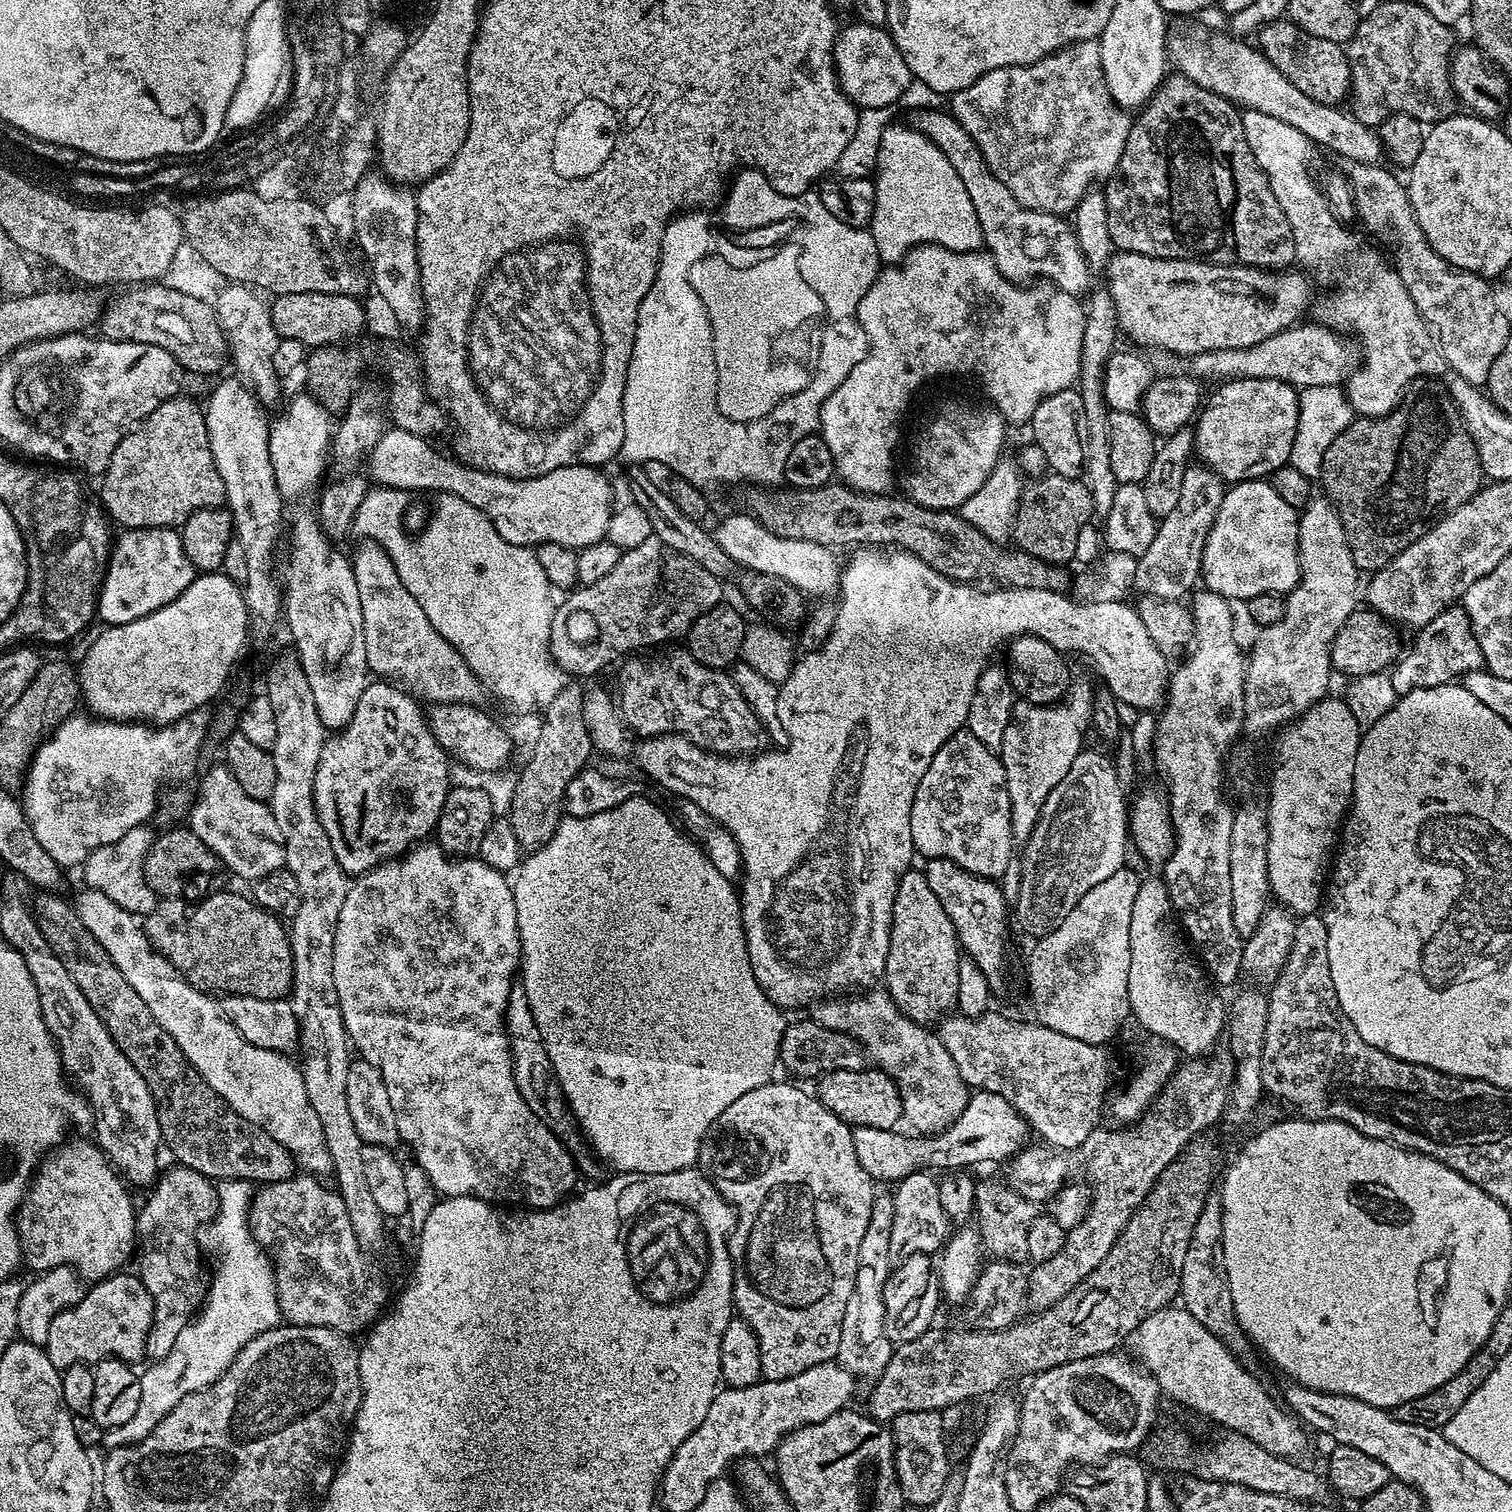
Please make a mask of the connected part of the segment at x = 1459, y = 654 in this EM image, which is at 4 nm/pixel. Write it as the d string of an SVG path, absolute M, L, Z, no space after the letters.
M1447 607L1422 630L1417 631L1412 649L1409 652L1407 649L1395 661L1390 675L1397 697L1405 696L1416 688L1437 688L1443 684L1459 681L1468 673L1485 667L1484 654L1477 629L1474 627L1473 617L1466 607L1456 607Z

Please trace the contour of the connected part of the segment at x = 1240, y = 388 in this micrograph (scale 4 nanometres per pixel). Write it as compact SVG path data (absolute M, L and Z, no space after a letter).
M1229 379L1212 396L1212 405L1208 412L1212 416L1204 416L1200 420L1200 429L1196 432L1194 452L1204 461L1209 469L1224 482L1242 480L1259 480L1285 467L1292 456L1292 443L1298 440L1300 422L1300 397L1297 389L1280 380L1233 380Z

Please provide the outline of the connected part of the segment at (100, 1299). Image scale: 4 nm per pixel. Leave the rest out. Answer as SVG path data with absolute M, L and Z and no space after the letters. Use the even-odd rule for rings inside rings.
M119 1272L106 1280L97 1281L93 1288L76 1306L68 1306L61 1310L50 1324L47 1342L44 1345L45 1352L56 1368L62 1370L62 1362L56 1362L58 1358L72 1358L64 1362L64 1369L76 1364L95 1364L99 1360L120 1357L120 1344L126 1340L126 1318L122 1318L128 1312L128 1288L126 1280L131 1273ZM52 1346L56 1350L52 1350ZM58 1352L60 1356L54 1356Z

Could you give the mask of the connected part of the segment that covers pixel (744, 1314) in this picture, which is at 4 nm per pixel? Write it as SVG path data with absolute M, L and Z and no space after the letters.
M769 1082L750 1090L750 1094L742 1094L742 1098L734 1098L734 1102L730 1102L730 1106L726 1106L726 1110L722 1110L718 1118L714 1118L710 1130L706 1130L700 1142L698 1164L712 1181L712 1185L734 1209L734 1223L728 1233L728 1257L732 1260L732 1299L739 1319L748 1323L760 1343L763 1379L785 1380L802 1374L807 1368L835 1361L842 1334L843 1314L846 1313L850 1294L854 1290L856 1271L862 1266L860 1247L864 1244L864 1235L867 1234L868 1223L872 1220L874 1181L870 1174L866 1174L866 1170L862 1170L862 1162L858 1162L852 1128L839 1120L833 1112L826 1110L826 1106L822 1106L811 1091L803 1092L792 1084Z

